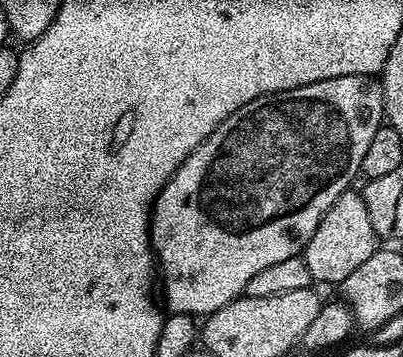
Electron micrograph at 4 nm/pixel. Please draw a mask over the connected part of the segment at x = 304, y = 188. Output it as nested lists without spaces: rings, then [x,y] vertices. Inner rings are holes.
[[[341,76],[328,78],[320,82],[312,82],[308,86],[300,86],[287,92],[271,92],[269,96],[261,96],[236,110],[204,141],[174,173],[166,187],[160,190],[150,209],[150,247],[154,249],[156,268],[160,273],[160,296],[166,299],[171,313],[179,312],[185,316],[205,318],[211,312],[220,310],[220,306],[228,306],[228,302],[243,295],[248,286],[248,278],[259,270],[265,270],[276,262],[284,262],[284,258],[302,256],[305,253],[312,234],[316,234],[316,226],[320,226],[320,218],[351,187],[354,179],[359,179],[364,153],[372,143],[376,130],[384,124],[384,105],[382,103],[382,86],[374,76]]]

